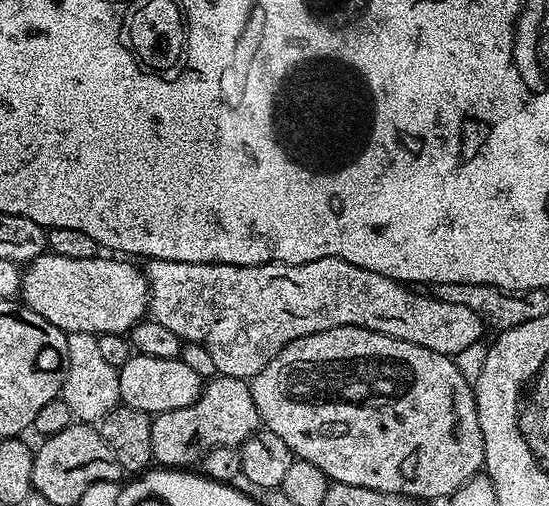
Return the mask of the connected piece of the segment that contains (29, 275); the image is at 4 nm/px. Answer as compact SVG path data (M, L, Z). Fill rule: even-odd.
M47 251L45 256L25 265L20 300L36 314L48 318L61 332L120 336L136 327L150 306L150 286L146 283L145 271L134 264L137 263L106 254L92 258L60 258L60 254Z

